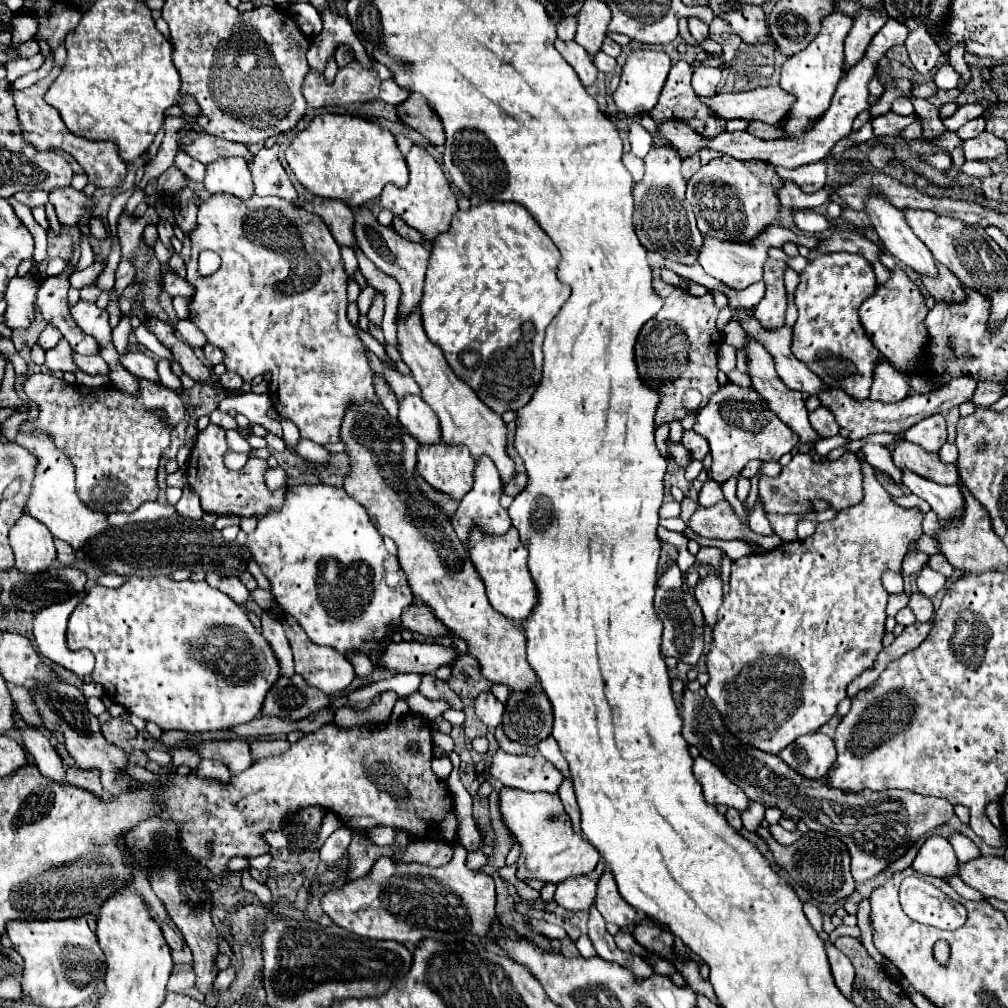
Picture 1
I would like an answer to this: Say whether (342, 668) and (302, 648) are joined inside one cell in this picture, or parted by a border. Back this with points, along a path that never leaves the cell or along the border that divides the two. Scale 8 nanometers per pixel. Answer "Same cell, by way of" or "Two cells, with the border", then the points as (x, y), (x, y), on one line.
Same cell, by way of (323, 653)

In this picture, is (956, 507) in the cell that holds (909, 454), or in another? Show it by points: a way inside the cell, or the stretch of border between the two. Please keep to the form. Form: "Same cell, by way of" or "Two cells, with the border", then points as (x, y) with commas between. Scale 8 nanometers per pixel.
Two cells, with the border (901, 468), (911, 469), (914, 473), (920, 475), (920, 477), (924, 477), (924, 479), (933, 481), (934, 483), (939, 483), (940, 485), (957, 485)

